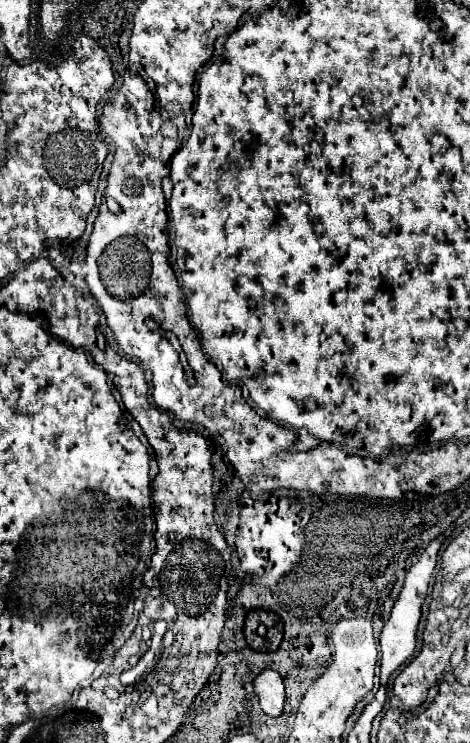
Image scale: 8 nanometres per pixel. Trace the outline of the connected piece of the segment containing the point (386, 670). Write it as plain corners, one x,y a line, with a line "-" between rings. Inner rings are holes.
442,538
432,540
430,546
418,558
418,562
406,574
406,582
402,586
402,592
400,592
400,596
390,612
390,618
384,624
382,634
380,634
380,680
388,680
390,674
398,670
414,654
416,632
418,632
418,624
420,624
420,608
422,608
424,596
428,590
428,582
430,582
432,572
436,568
440,546
442,546

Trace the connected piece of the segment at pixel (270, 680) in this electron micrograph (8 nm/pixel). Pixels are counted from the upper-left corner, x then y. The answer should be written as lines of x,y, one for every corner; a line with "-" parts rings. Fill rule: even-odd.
264,670
254,680
254,690
258,694
260,706
268,716
280,716
284,712
284,682
276,670

